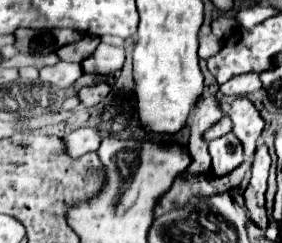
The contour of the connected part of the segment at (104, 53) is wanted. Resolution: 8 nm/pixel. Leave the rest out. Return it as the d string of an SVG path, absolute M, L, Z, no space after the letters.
M100 44L92 56L82 62L86 74L112 74L124 64L124 50L108 44Z

